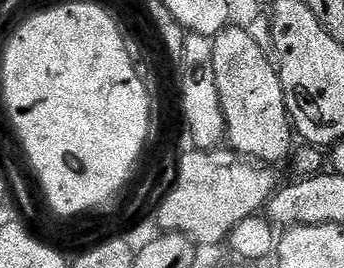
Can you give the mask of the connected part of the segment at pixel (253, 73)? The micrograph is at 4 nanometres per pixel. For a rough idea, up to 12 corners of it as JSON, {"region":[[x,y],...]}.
{"region":[[246,26],[211,41],[237,155],[293,155],[291,114],[272,56]]}

